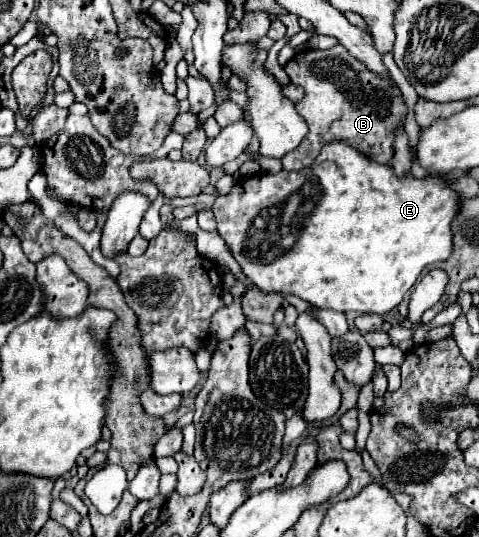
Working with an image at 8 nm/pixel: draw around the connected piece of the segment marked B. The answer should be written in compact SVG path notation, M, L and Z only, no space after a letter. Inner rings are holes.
M335 45L325 51L299 51L291 61L285 63L283 69L289 75L291 83L301 85L305 91L303 99L297 103L297 111L309 125L309 133L299 143L299 147L281 159L285 171L301 171L303 167L311 167L321 147L331 141L343 141L351 147L357 147L357 151L381 165L387 165L387 161L391 161L395 127L403 125L407 115L407 107L399 89L391 87L387 79L367 71L367 67L353 59L343 45ZM349 69L357 77L353 83L355 87L345 87Z

